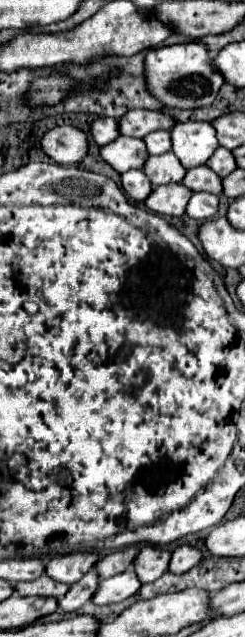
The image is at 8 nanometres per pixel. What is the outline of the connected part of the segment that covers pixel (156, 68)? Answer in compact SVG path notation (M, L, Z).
M180 43L170 47L156 47L146 53L144 59L146 89L162 105L174 109L200 109L212 105L222 87L222 75L214 69L208 49L202 43Z

